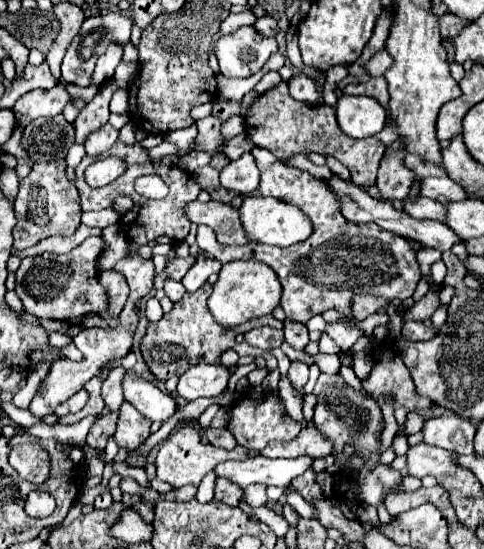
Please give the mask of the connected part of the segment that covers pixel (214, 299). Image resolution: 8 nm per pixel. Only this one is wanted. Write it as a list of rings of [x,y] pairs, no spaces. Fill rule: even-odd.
[[[234,260],[222,264],[212,296],[208,298],[208,308],[212,316],[222,326],[230,326],[230,328],[248,322],[252,318],[272,314],[272,310],[278,304],[280,304],[280,282],[268,264],[258,260]]]

